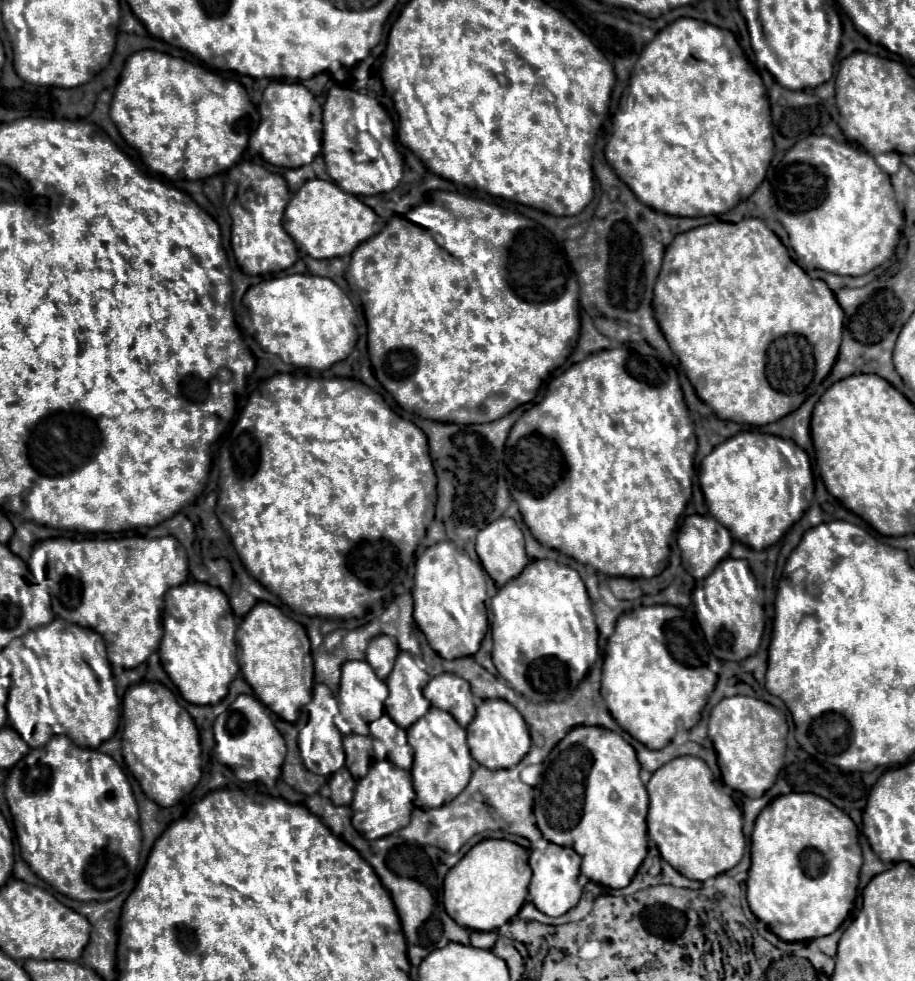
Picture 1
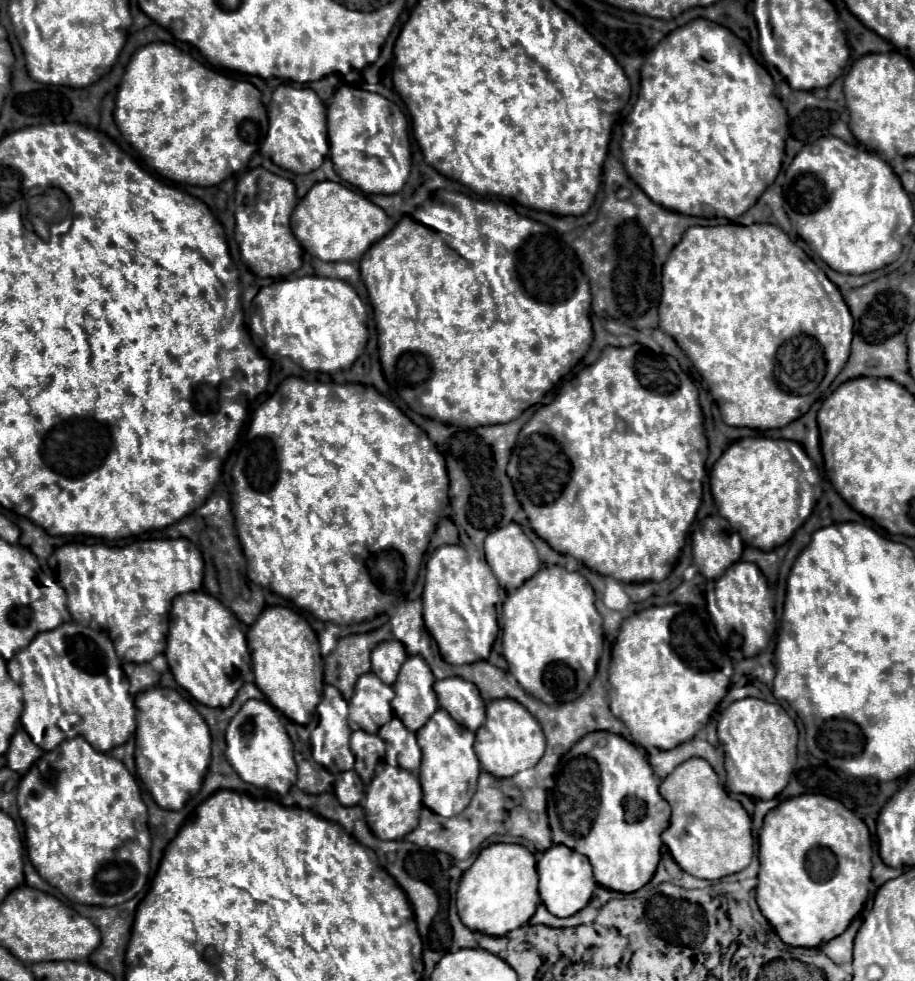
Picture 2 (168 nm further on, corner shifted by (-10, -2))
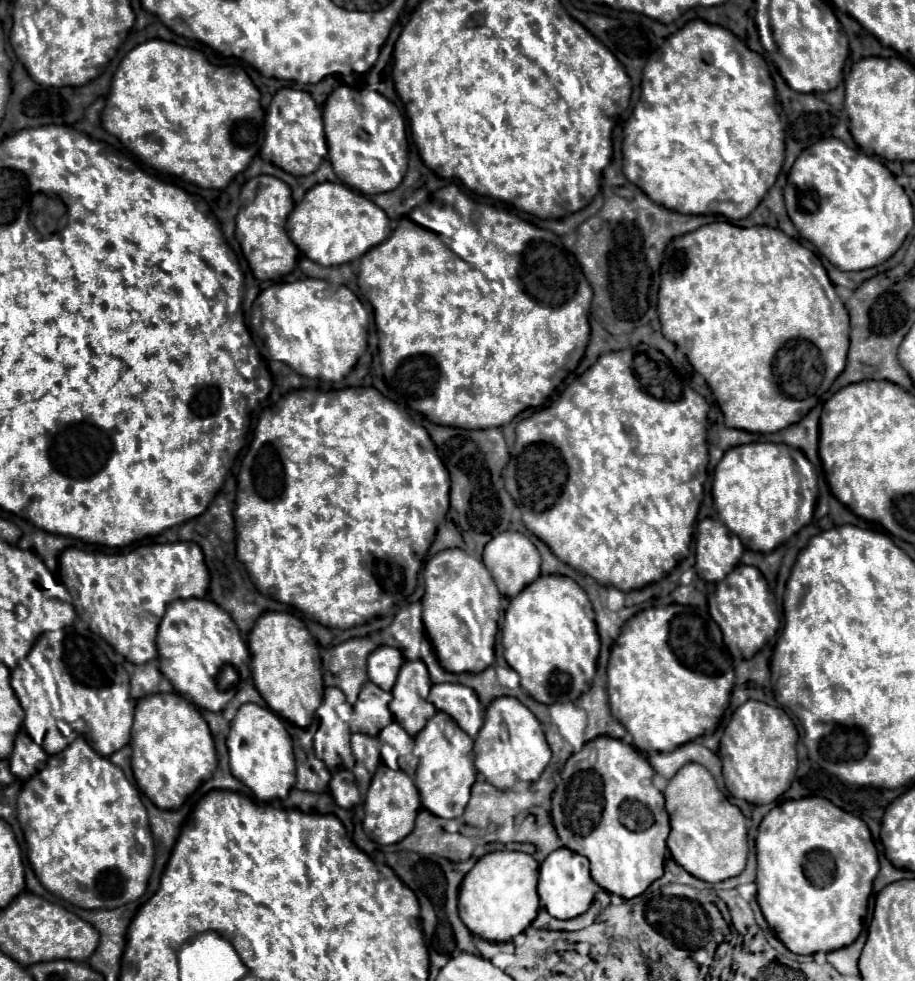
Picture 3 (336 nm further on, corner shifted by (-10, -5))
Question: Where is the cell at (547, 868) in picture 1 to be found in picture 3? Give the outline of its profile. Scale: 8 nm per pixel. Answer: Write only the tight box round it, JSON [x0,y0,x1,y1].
[538,849,600,919]

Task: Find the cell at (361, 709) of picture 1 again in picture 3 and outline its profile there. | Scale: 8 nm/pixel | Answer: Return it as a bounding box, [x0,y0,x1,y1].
[350,681,394,737]

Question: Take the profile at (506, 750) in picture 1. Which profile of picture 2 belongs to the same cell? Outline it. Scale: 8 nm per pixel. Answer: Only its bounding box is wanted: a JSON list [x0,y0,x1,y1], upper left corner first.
[474,698,546,778]

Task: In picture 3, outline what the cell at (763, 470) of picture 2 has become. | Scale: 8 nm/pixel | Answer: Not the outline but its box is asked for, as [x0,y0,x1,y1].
[712,442,818,553]

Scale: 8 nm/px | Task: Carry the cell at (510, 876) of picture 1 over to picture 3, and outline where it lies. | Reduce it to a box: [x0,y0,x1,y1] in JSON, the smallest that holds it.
[458,851,540,941]

